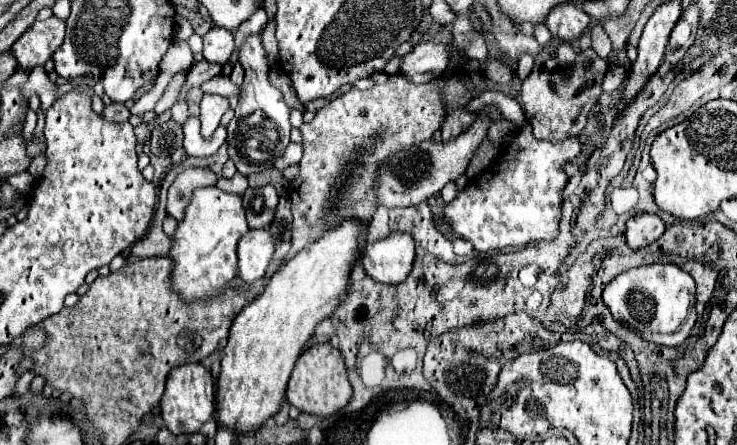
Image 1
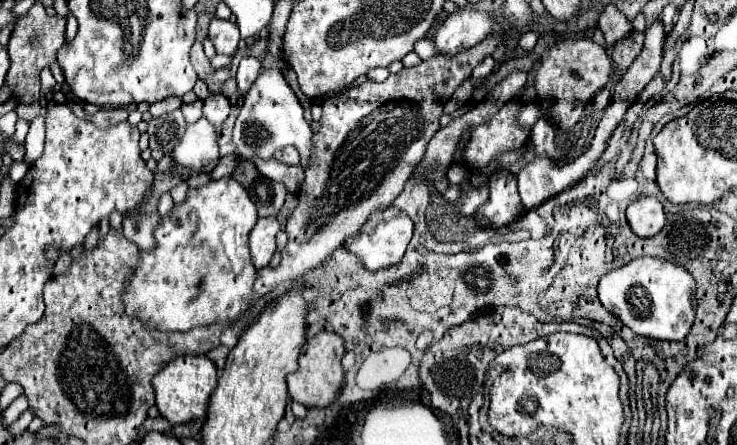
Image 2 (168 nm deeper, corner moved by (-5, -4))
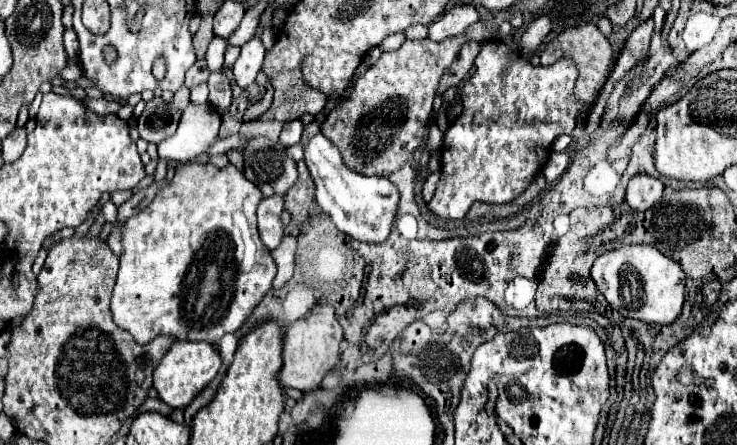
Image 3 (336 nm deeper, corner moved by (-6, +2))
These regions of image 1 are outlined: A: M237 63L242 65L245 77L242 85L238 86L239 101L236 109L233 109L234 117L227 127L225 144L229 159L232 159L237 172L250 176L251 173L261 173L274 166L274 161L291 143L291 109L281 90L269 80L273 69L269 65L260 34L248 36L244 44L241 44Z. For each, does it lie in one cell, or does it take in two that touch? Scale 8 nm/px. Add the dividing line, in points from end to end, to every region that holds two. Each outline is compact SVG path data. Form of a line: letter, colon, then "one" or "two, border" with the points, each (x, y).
A: one

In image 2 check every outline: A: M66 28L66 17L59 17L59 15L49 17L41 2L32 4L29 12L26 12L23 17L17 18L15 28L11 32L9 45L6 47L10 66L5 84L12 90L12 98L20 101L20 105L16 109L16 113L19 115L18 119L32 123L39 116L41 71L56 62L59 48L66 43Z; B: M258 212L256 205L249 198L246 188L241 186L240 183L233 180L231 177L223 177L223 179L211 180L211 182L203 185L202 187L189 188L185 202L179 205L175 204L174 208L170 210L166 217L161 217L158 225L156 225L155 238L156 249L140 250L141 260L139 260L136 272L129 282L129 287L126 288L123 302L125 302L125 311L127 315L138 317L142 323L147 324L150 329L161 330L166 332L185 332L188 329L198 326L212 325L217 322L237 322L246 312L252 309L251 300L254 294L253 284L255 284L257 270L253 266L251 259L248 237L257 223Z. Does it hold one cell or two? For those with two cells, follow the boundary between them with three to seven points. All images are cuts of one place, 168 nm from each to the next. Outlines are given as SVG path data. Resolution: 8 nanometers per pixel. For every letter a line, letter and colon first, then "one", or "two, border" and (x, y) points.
A: one
B: one

